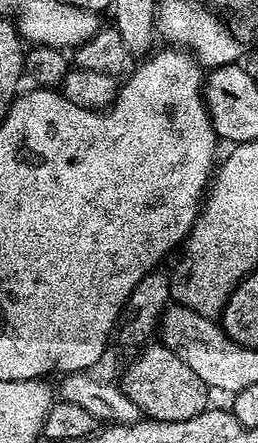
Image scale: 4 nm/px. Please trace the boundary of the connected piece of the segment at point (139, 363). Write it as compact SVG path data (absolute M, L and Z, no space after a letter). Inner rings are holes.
M162 344L150 345L145 345L141 354L125 368L122 381L126 396L138 404L141 415L159 422L185 422L190 416L198 416L209 409L210 391L198 376L194 376L194 371Z

